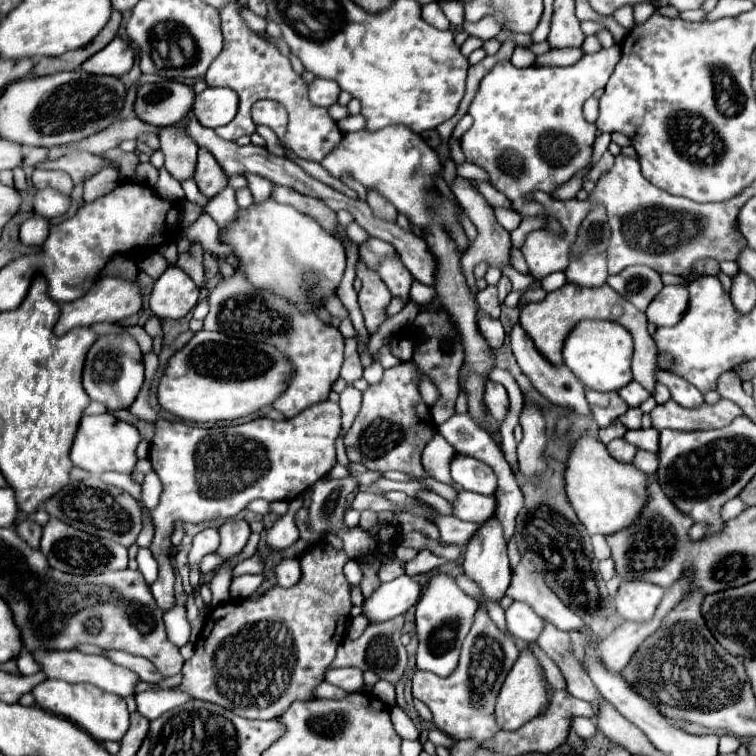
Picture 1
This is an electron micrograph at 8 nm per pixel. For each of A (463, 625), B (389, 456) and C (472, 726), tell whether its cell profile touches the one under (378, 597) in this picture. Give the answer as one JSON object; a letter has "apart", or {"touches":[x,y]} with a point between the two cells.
{"A":{"touches":[419,596]},"B":"apart","C":"apart"}

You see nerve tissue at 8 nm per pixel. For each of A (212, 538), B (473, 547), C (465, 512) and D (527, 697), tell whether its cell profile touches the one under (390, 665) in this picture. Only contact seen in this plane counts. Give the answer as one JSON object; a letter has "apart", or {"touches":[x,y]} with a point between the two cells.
{"A":"apart","B":"apart","C":"apart","D":"apart"}

